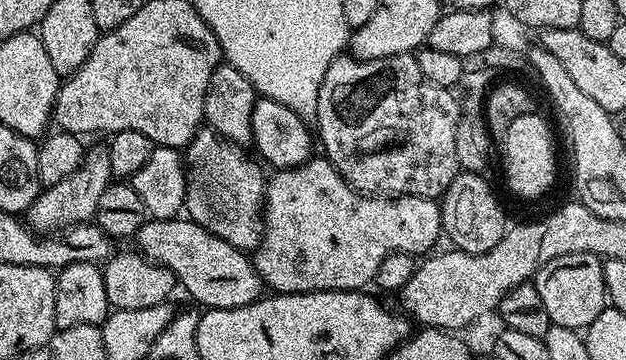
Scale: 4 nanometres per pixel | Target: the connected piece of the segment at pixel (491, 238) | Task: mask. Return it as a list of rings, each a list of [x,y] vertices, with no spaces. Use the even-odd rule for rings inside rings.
[[[460,172],[449,183],[441,198],[443,211],[443,233],[451,240],[450,244],[463,253],[488,253],[507,234],[509,220],[503,214],[503,205],[495,198],[486,176],[478,173]]]

